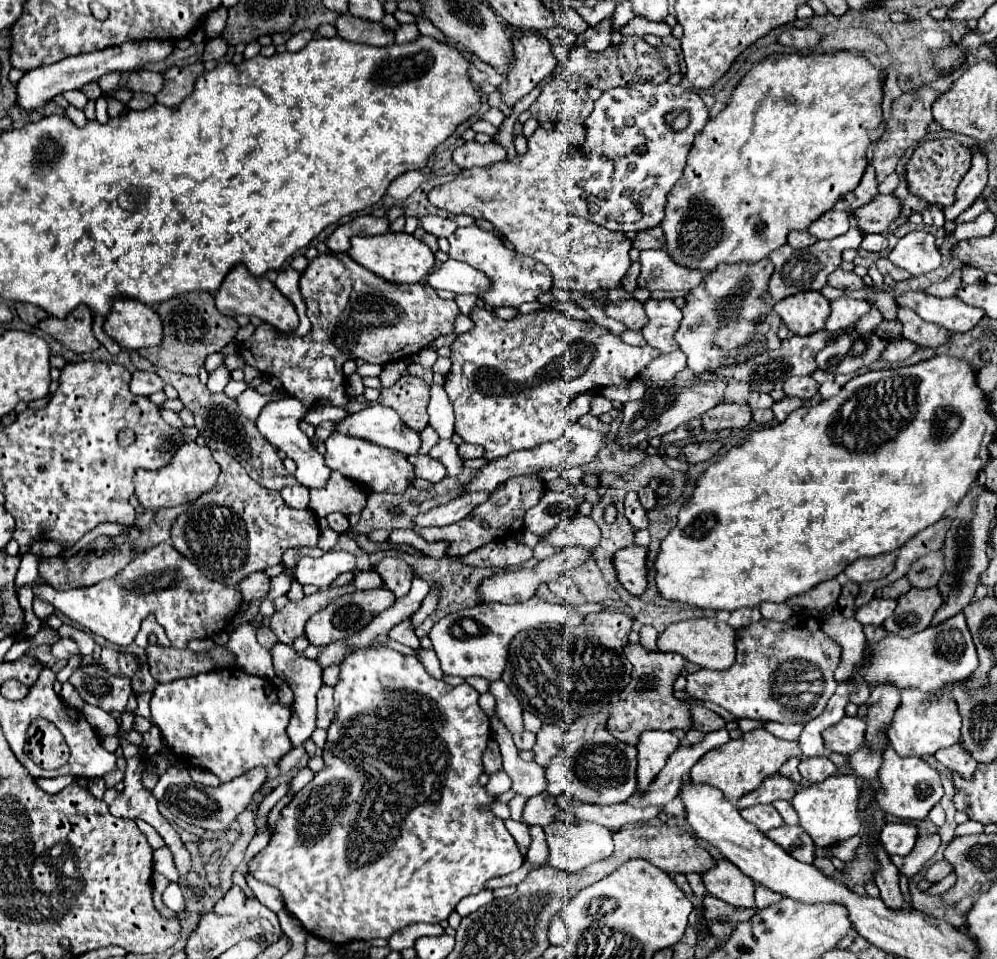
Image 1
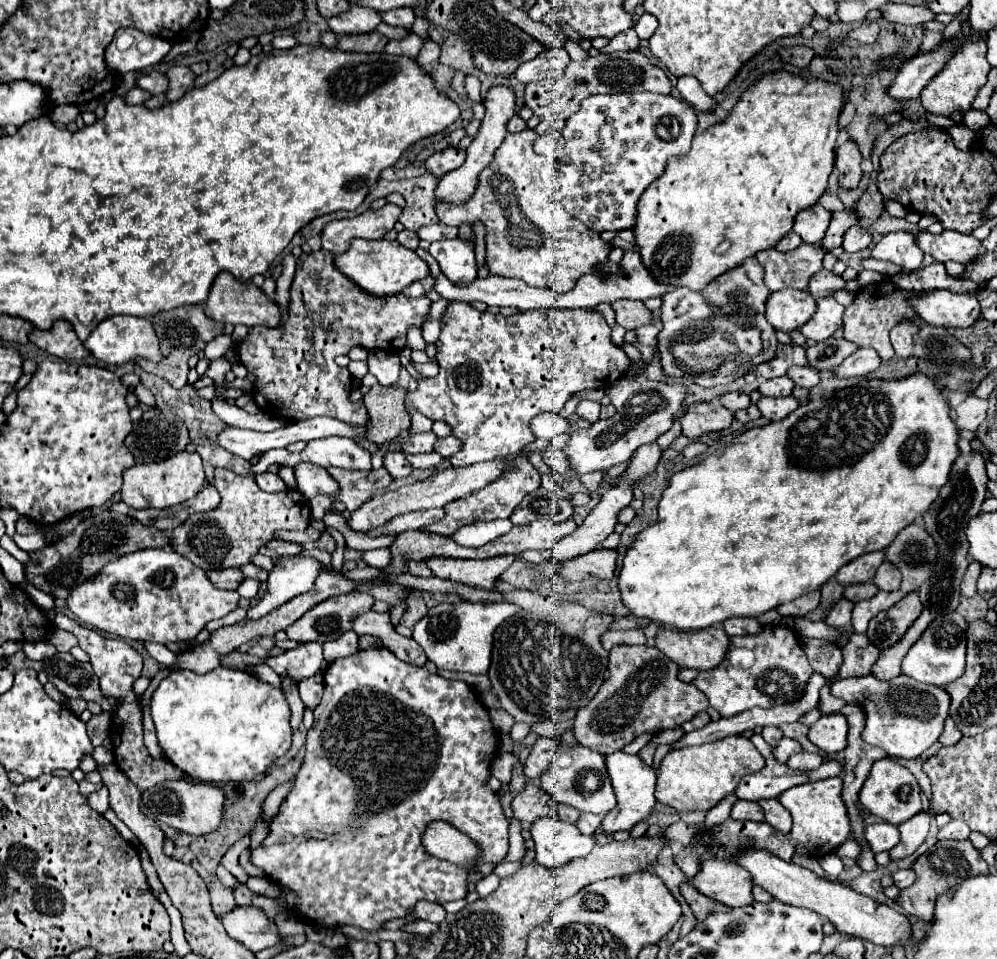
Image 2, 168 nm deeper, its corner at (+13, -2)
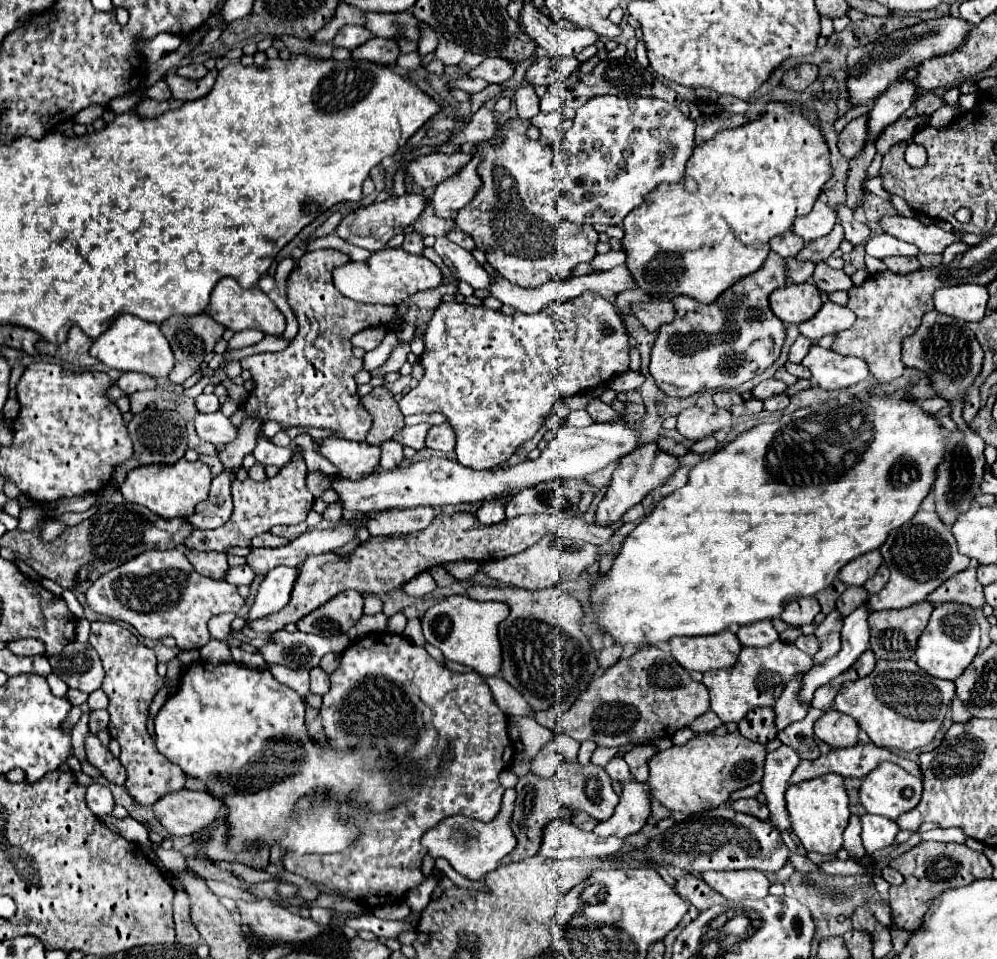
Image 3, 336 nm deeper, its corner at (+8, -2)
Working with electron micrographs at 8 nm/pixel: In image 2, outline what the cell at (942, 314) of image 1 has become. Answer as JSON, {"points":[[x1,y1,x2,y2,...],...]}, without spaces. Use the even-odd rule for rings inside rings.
{"points":[[932,290,926,296,914,298,910,304,932,326,968,328,980,318,980,304,974,292,956,294,952,290]]}

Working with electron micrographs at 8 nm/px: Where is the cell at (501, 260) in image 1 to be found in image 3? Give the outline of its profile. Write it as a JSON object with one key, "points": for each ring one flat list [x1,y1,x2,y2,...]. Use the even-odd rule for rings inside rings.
{"points":[[437,238,435,252,445,260,445,264,451,268,457,280,467,282,471,288,487,288,489,286,489,274,483,270,483,266,467,252,465,248,449,242,447,238]]}

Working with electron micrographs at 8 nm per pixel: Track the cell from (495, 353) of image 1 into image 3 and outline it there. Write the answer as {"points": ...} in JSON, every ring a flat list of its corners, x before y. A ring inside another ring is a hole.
{"points":[[583,294,583,298,577,298,577,302,553,302,553,306,547,306,541,314,529,314,529,316,517,314,517,312,515,312,515,316,505,316,501,310,491,310,485,306,471,306,465,302,461,302,461,304,457,304,457,302,445,304,443,302,435,310,433,318,429,320,423,340,425,340,425,346,429,350,425,354,425,358,421,358,421,364,425,368,425,376,421,378,417,388,413,388,409,394,405,394,399,400,401,412,403,414,419,414,419,412,441,412,441,414,445,414,449,424,453,426,453,430,457,434,455,454,457,454,459,464,463,464,467,468,475,468,475,470,491,470,491,468,497,468,503,462,507,462,521,444,525,444,529,438,535,436,535,432,541,428,541,418,551,412,551,408,557,400,563,400,563,398,575,396,577,392,595,388,603,382,609,382,609,378,613,378,615,374,629,370,629,334,625,332,625,324,621,320,621,316,617,314,615,306,607,298,603,298,601,294]]}

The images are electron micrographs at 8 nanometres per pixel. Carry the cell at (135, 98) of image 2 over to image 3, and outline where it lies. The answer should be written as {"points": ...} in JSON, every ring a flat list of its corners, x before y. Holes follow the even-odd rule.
{"points":[[159,80,159,82,157,82,157,84,153,84,151,88,147,88,145,96,147,96,147,98,151,98,151,100,169,100,169,98,171,98,169,88,165,86,165,82,163,82,163,80]]}

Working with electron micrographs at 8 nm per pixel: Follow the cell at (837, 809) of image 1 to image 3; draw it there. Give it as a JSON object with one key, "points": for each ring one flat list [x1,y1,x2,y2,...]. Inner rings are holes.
{"points":[[827,774,813,778,809,782,793,784,785,792,787,812,791,818,791,830,797,834,805,850,819,854,835,854,843,846,843,830,849,824,849,798,843,786,843,778,837,774]]}

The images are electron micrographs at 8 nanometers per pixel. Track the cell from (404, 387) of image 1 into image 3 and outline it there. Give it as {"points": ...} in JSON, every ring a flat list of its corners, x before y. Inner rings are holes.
{"points":[[385,386,373,388,367,396,361,396,361,404,373,416,373,428,367,434,369,444,379,446,379,444,391,440,393,434,397,434,397,430,401,430,405,426,399,404,395,402,389,388,385,388]]}

